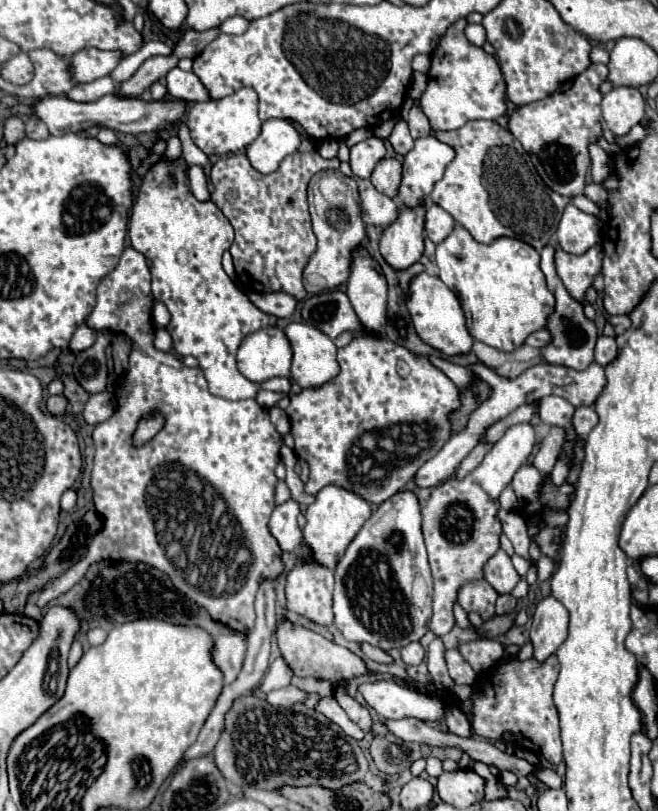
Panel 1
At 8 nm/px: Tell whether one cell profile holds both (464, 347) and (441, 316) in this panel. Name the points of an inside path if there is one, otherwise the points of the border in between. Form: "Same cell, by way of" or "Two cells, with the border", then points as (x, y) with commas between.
Same cell, by way of (453, 332)

